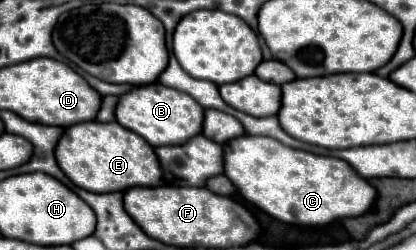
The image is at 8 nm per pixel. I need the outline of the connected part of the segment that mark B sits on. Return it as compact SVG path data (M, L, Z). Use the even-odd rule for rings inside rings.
M162 83L132 87L128 93L120 95L116 105L116 121L144 137L152 147L162 145L182 145L190 137L202 133L204 109L186 93L178 89L170 89Z

